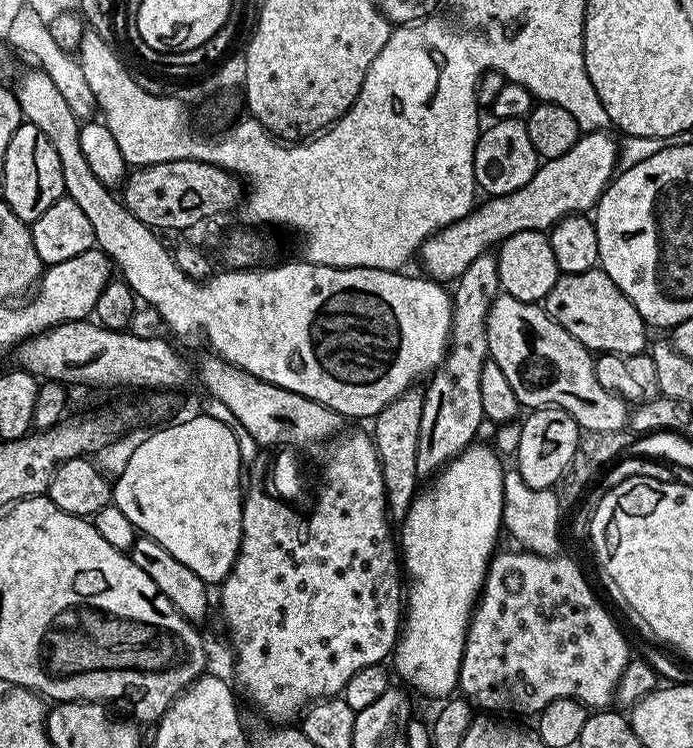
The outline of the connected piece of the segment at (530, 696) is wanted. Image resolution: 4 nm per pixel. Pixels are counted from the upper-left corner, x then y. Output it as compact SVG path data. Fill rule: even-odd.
M500 550L493 555L484 586L478 593L478 603L472 610L460 662L458 688L463 699L477 709L485 708L488 714L538 714L555 700L577 700L589 710L607 709L613 703L618 678L622 678L622 670L630 659L619 626L592 593L583 570L566 554L540 556L515 551Z

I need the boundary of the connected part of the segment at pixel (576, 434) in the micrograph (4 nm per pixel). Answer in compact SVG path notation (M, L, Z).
M538 408L527 415L520 428L520 441L516 444L514 468L520 472L527 486L551 489L560 483L566 466L570 466L570 458L574 458L582 429L576 419L561 408Z

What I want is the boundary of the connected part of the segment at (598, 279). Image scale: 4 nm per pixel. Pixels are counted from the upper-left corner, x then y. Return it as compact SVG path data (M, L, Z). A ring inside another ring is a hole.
M599 267L559 276L542 307L593 354L609 352L633 356L649 347L649 325L644 323L642 314L638 314L634 302L630 302L630 298L626 298L626 294L622 294Z

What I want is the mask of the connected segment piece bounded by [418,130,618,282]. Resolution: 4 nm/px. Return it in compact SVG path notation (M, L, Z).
M611 131L585 132L580 140L566 154L558 154L558 158L543 161L530 182L514 190L513 193L502 194L501 196L487 197L484 205L473 207L466 218L462 218L453 224L447 224L439 228L436 233L420 248L418 261L425 273L431 279L441 282L454 282L478 258L483 252L495 249L510 234L518 234L522 230L534 230L535 232L547 233L562 218L587 213L595 209L596 203L600 201L600 195L608 189L610 181L618 168L618 140L611 136Z

